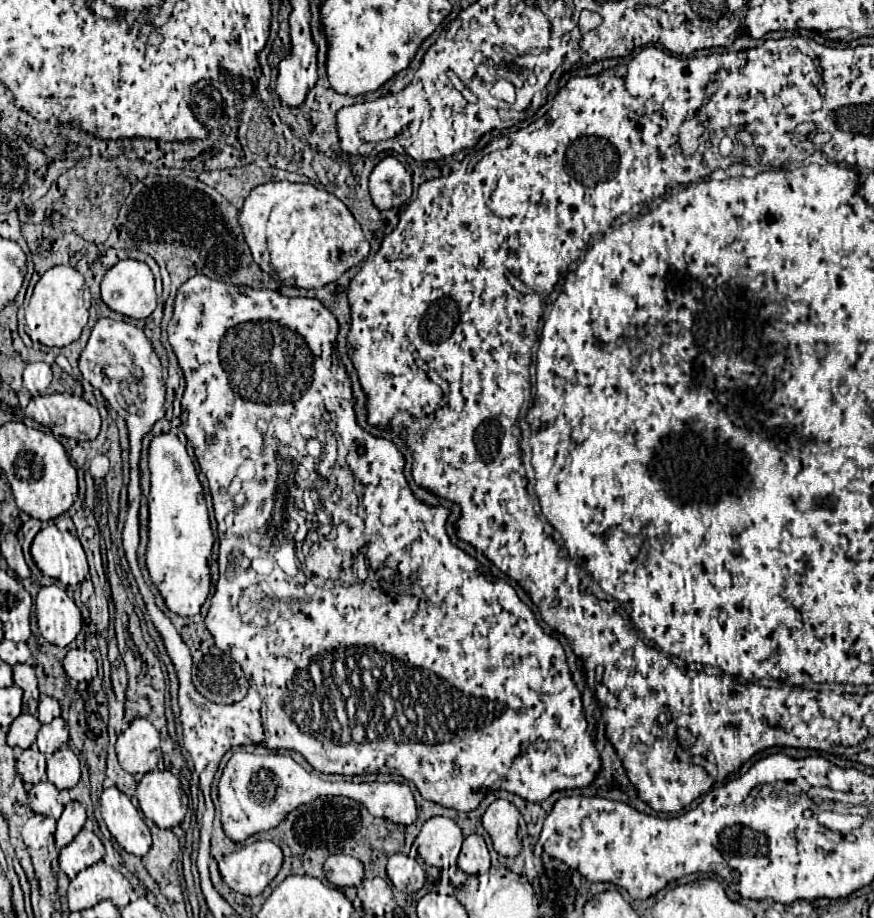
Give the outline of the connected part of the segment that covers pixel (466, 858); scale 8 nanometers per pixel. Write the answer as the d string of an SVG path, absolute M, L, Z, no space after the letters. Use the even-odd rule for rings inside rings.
M479 835L465 837L463 849L457 859L457 867L465 873L487 873L489 865L491 865L489 851L487 851L483 837L479 837Z

